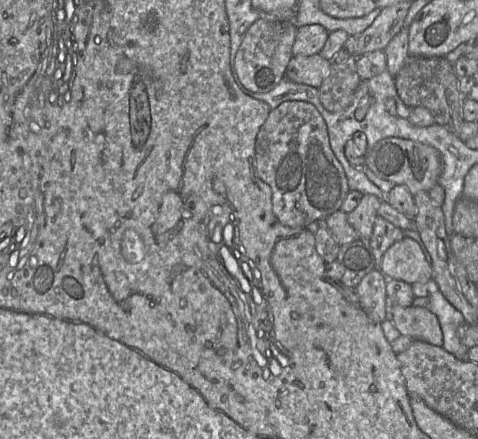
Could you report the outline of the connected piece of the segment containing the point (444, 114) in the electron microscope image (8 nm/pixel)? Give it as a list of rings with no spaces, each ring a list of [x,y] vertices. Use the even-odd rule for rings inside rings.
[[[409,55],[403,67],[395,76],[397,92],[403,102],[411,108],[427,108],[435,123],[449,126],[451,111],[447,100],[447,88],[455,77],[454,63],[443,56]]]

